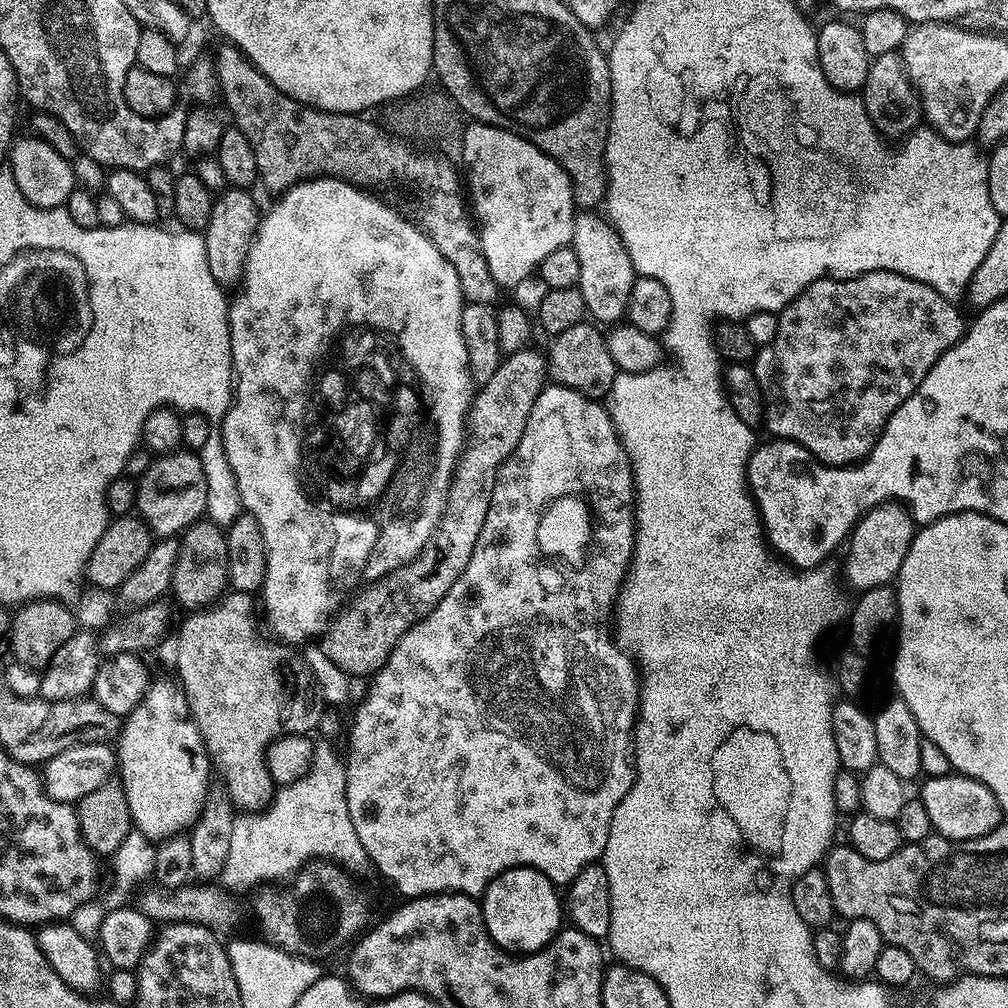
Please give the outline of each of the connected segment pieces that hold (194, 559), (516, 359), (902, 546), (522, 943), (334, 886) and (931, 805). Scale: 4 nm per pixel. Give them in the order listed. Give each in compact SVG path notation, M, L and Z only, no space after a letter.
M209 518L195 520L189 528L184 529L179 537L177 561L174 562L171 595L176 595L176 600L184 610L203 610L211 608L229 591L228 583L228 537L225 529Z
M531 347L524 348L503 357L490 377L490 382L479 385L475 389L471 404L468 405L468 419L466 421L466 439L460 449L460 456L456 459L456 466L452 470L452 482L448 485L448 498L439 513L440 521L435 521L432 536L428 544L408 564L387 572L382 578L371 581L363 590L357 591L327 621L322 632L322 647L331 662L345 672L349 678L365 676L371 678L386 662L392 653L392 648L408 629L413 628L417 622L458 582L462 570L470 562L470 554L474 550L474 542L478 542L478 534L482 534L482 522L486 522L486 510L490 506L490 498L494 494L494 482L500 472L500 466L508 461L510 454L518 446L522 434L526 430L526 418L530 418L530 410L538 398L538 394L546 386L546 360L543 355L532 352Z
M888 501L865 512L852 530L846 549L848 556L844 562L847 580L857 591L889 585L900 573L906 552L916 533L916 523L912 513L900 501Z
M508 868L502 874L498 874L486 886L482 897L484 928L488 931L488 937L504 951L513 954L527 954L544 948L562 928L562 900L561 897L560 900L556 897L556 892L557 885L548 880L546 874L533 868Z
M308 862L295 873L294 879L296 879L296 881L294 881L293 884L286 885L284 889L272 888L276 886L261 887L264 889L257 894L256 901L251 901L250 904L251 911L253 913L256 911L256 920L260 923L261 933L259 932L259 935L269 944L273 944L276 940L280 940L280 948L286 950L291 956L304 956L307 960L319 960L321 962L327 961L327 956L334 955L344 943L347 945L353 938L359 937L370 924L370 921L368 921L368 896L340 868L343 867L336 862Z
M959 774L934 776L923 782L924 789L918 792L918 799L926 806L933 829L948 840L982 838L1001 824L1000 803L985 784Z

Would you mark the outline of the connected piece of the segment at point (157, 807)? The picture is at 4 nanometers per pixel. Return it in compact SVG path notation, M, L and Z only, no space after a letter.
M149 683L144 697L123 717L119 744L118 779L124 786L134 828L153 842L187 833L208 801L208 779L213 779L214 769L179 683Z

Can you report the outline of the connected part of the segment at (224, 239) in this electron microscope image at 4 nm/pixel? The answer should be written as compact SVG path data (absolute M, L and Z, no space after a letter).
M225 187L213 199L210 222L202 233L206 242L206 262L210 262L210 274L214 274L220 287L225 290L231 289L231 284L239 285L243 281L252 239L256 237L255 229L260 227L262 208L256 205L252 194L247 188Z

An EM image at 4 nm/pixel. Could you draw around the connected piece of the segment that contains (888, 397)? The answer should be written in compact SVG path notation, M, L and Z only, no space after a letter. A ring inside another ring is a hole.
M864 272L849 280L829 278L806 286L806 290L779 313L778 335L774 342L756 353L754 371L764 395L766 428L772 431L773 437L801 444L821 464L852 466L863 460L896 407L910 398L934 362L964 335L966 320L960 317L956 307L953 301L942 298L938 290L897 272ZM824 348L852 348L848 384L856 388L856 396L836 400L836 384L844 384L844 360L836 356L836 368L828 368L832 356L824 356ZM864 348L900 348L900 360L896 360L896 368L868 368L868 360L860 360L860 356L868 356Z

